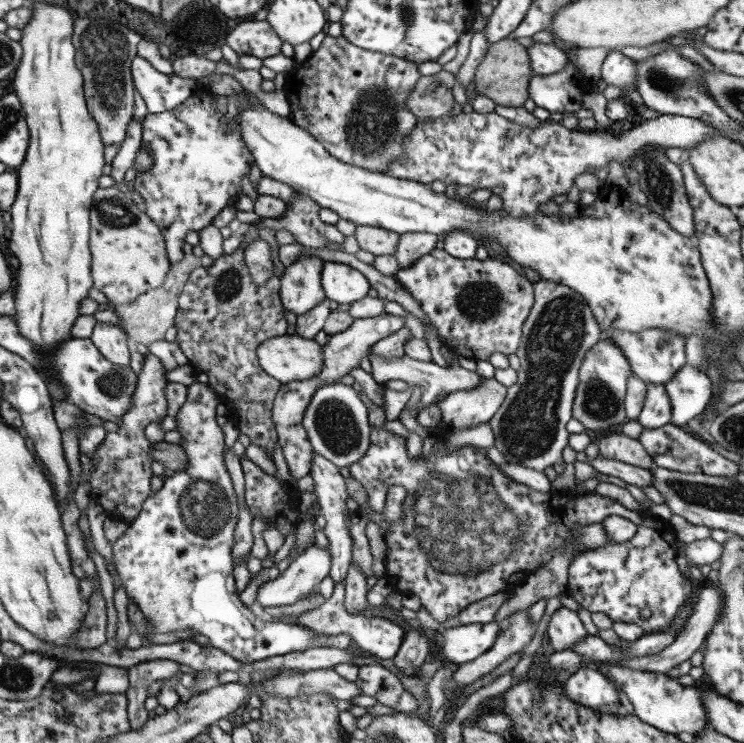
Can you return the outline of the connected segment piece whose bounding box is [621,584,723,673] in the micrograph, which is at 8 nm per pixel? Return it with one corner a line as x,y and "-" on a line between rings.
713,584
711,588
699,586
696,595
697,602
695,602
691,608
691,615
687,618
685,626
676,634
674,641
669,644
669,646
666,646
663,650
652,655
625,659
621,664
627,668
638,671
666,673
669,672
673,666
677,666
680,662
689,659
691,654
693,654
695,650
698,650
699,646
704,642
705,635
709,634
709,630
719,622
717,618
719,618
721,610
723,610
723,597
721,597
721,593
718,593
717,585

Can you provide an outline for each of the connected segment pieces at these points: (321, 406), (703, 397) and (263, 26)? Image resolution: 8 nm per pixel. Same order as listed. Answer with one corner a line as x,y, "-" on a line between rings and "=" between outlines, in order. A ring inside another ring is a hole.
341,383
323,385
310,398
310,403
302,412
301,424
306,430
312,450
332,462
337,468
357,462
369,444
370,425
367,423
367,408
357,392
=
686,363
664,384
664,389
671,405
670,423
681,428
685,428
688,420
703,412
712,396
709,377
699,368
=
252,19
235,25
224,40
237,55
267,58
279,54
282,41
266,20

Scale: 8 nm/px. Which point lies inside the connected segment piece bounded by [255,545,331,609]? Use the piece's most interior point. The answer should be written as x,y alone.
303,573

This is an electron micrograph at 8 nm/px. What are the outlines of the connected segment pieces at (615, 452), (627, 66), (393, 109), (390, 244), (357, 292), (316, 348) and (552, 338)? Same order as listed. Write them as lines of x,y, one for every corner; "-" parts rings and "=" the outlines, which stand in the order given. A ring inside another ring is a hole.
621,432
605,435
597,441
598,454
606,459
618,460
642,469
653,467
651,457
637,439
631,439
=
609,51
601,63
600,79
624,93
629,86
635,87
635,64
620,51
=
325,34
321,38
319,46
311,52
311,54
303,60
301,63
295,64
287,71
287,78
285,84
283,84
283,94
287,99
289,105
289,121
296,126
299,126
302,130
305,130
312,138
315,138
316,142
322,145
322,148
327,153
341,162
358,166
359,168
367,169
370,171
381,172
386,170
392,160
396,160
401,156
401,149
403,149
403,139
409,135
409,131
415,127
417,119
413,114
409,114
405,110
405,98
413,91
413,86
417,83
420,75
417,72
417,65
413,62
407,62
407,60
388,55
387,53
379,53
375,51
368,51
351,44
343,35
333,37
=
356,225
353,236
359,248
377,255
393,255
399,235
375,226
=
323,261
320,283
324,298
350,304
367,296
370,284
363,273
340,262
=
282,334
264,341
256,350
259,366
281,384
306,381
323,366
321,346
313,339
=
547,280
532,283
532,287
533,304
523,321
519,348
515,352
519,362
516,370
518,379
506,388
503,402
488,423
493,431
494,447
505,456
507,463
521,464
542,472
554,462
560,462
563,447
568,444
569,433
565,424
572,418
570,410
578,383
579,365
587,350
599,342
600,332
586,300
579,293

